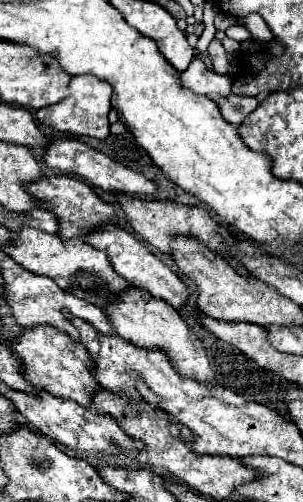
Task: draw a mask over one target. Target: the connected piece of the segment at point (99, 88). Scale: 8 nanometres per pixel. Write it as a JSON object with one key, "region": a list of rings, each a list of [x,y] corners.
{"region":[[[84,74],[84,76],[76,76],[70,82],[70,98],[40,108],[36,112],[36,118],[58,130],[58,132],[66,132],[66,134],[74,134],[74,136],[92,136],[98,140],[106,140],[110,134],[110,122],[108,122],[108,112],[110,112],[110,100],[112,100],[112,86],[96,76]]]}

